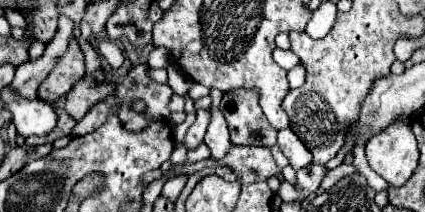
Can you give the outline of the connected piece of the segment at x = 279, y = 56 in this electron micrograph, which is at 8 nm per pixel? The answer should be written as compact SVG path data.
M275 49L273 51L273 59L283 67L283 69L293 69L295 65L299 65L299 57L291 51L283 51L283 49Z

